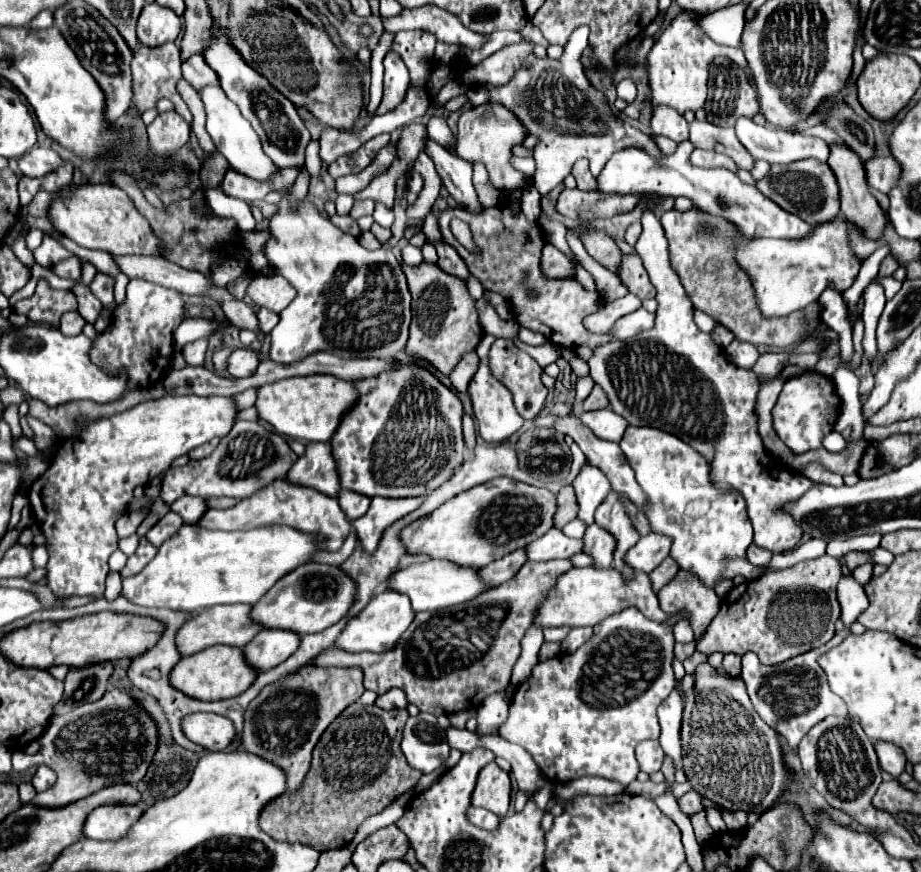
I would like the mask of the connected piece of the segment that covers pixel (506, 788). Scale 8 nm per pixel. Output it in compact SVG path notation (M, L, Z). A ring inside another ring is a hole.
M496 762L484 766L478 774L478 784L472 794L472 806L492 810L498 816L506 816L510 804L510 776L500 770Z

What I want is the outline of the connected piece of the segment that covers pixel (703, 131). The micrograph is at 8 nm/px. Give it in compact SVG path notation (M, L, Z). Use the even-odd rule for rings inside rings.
M694 120L690 124L690 142L696 148L706 148L706 150L716 150L726 156L730 156L736 166L750 170L754 158L750 158L750 152L738 142L734 130L722 130L710 122L698 122Z

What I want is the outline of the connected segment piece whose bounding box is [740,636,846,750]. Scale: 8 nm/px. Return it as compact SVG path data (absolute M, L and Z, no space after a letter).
M834 636L828 644L820 646L818 650L804 652L796 658L790 658L790 660L786 660L782 664L774 664L774 666L762 664L754 652L746 652L742 656L740 678L748 686L748 696L754 704L756 712L764 718L764 722L768 726L772 726L780 736L784 736L794 750L796 750L796 744L800 742L800 738L806 734L806 730L810 730L810 726L822 722L830 714L846 716L846 702L830 690L826 672L818 664L818 658L822 654L826 654L830 648L838 646L840 642L842 642L842 638Z

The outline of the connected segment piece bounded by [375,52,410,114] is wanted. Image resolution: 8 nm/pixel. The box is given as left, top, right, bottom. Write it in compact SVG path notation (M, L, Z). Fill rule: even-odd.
M388 52L384 58L384 96L375 114L384 114L394 110L408 92L410 76L404 60L396 52Z

